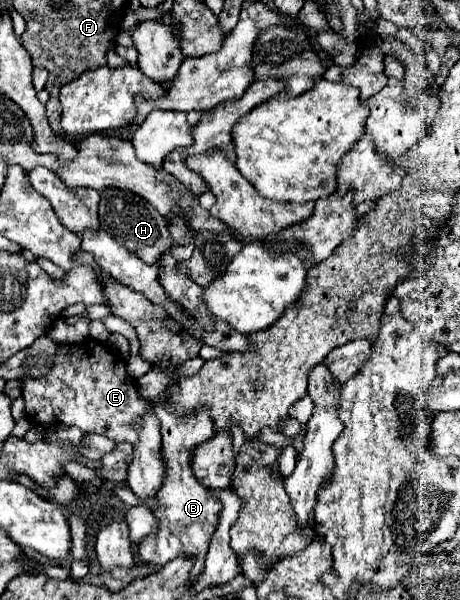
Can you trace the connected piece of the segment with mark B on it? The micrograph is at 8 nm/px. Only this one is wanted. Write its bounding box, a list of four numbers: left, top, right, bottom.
[139,404,221,580]

